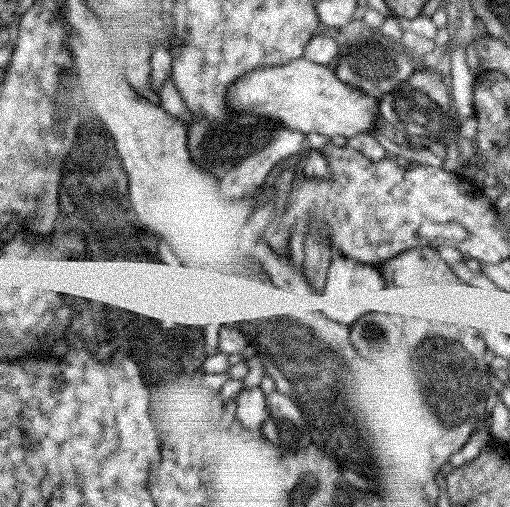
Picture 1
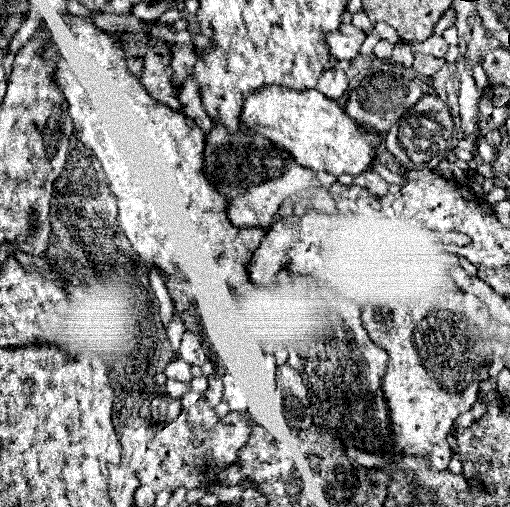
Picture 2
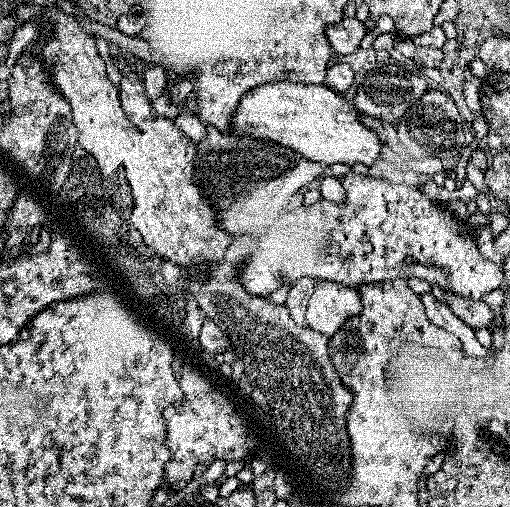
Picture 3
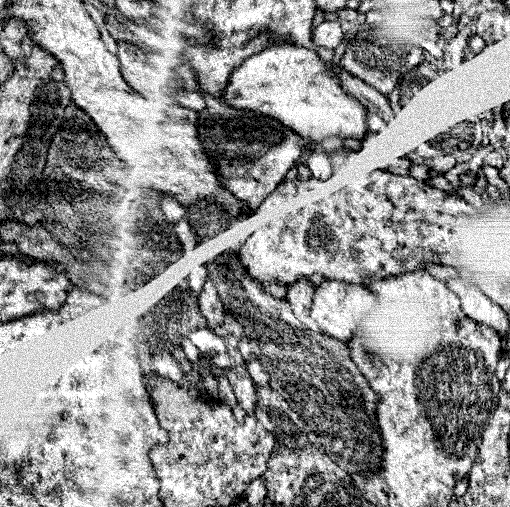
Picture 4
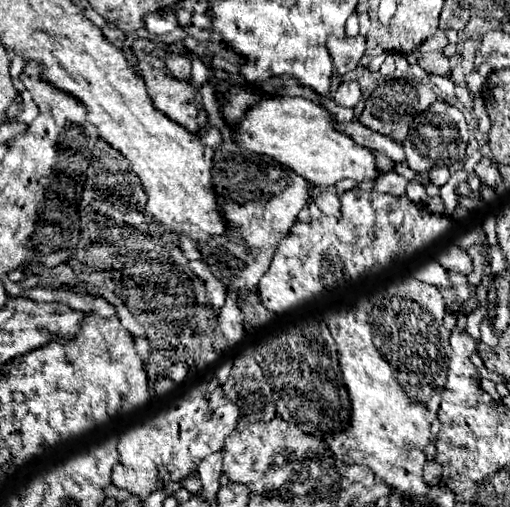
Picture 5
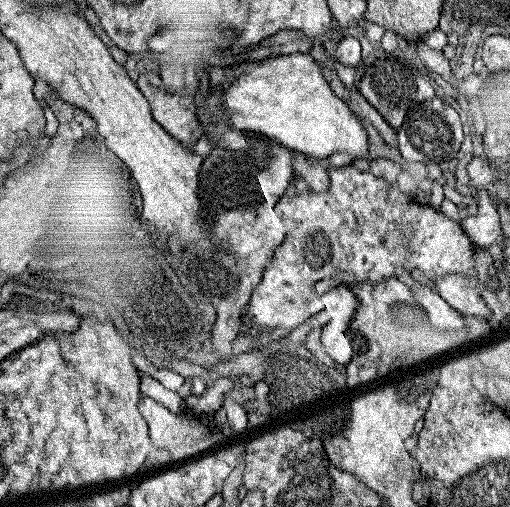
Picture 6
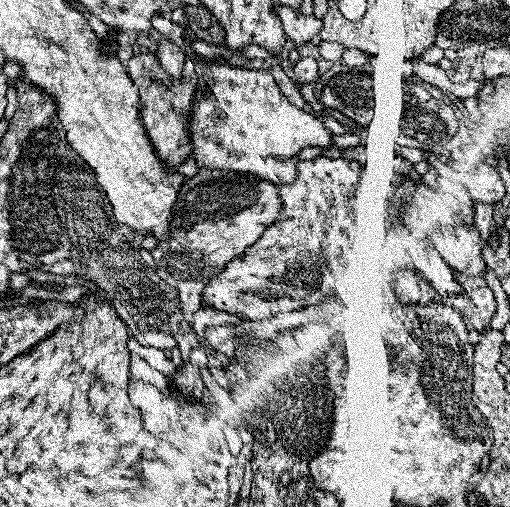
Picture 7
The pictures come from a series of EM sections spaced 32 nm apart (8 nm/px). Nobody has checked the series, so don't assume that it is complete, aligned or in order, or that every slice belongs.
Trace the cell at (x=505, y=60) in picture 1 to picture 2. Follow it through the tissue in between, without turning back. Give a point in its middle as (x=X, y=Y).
(x=501, y=66)

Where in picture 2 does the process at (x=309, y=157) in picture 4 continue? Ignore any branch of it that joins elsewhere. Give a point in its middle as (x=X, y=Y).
(x=322, y=201)

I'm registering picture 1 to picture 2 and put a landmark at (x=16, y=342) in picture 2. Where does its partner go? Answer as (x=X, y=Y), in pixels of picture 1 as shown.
(x=15, y=353)

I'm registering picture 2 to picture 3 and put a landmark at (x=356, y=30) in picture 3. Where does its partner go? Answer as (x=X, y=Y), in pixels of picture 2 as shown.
(x=352, y=37)

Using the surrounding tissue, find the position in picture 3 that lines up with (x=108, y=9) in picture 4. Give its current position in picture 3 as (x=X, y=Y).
(x=114, y=34)

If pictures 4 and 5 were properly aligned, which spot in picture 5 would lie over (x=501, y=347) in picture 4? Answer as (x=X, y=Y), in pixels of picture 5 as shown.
(x=447, y=304)

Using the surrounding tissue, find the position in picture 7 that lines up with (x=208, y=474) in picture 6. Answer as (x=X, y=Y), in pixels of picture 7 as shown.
(x=224, y=485)

